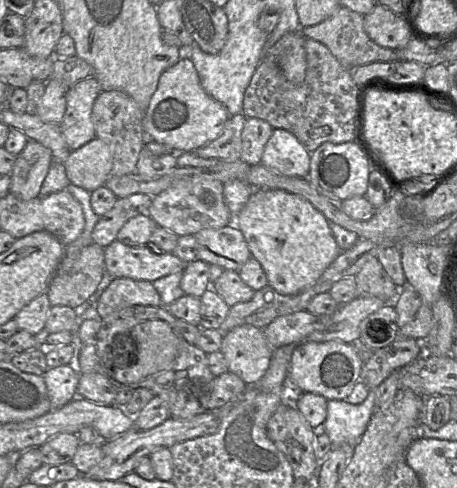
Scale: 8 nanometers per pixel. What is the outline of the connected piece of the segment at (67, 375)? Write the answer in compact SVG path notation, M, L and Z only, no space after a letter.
M74 363L47 369L43 377L52 409L59 409L75 398L79 375Z

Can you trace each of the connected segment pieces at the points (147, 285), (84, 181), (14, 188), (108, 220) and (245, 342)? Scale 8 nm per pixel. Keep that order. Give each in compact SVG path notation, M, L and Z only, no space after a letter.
M126 277L113 278L97 302L97 317L105 317L134 305L162 306L152 282Z
M96 137L71 151L64 166L70 183L93 192L105 186L112 175L112 153L107 143Z
M28 140L13 166L10 193L22 200L38 197L52 164L52 152L37 141Z
M133 194L125 198L118 198L113 208L100 216L92 233L93 243L106 248L117 239L123 225L131 218L140 214L147 214L152 204L153 196L147 194Z
M252 325L237 326L225 333L220 348L220 352L227 361L229 372L236 374L247 385L255 384L264 376L269 367L273 350L263 330Z

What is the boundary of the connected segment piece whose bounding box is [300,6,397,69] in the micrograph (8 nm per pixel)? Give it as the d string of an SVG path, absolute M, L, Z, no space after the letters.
M340 6L329 18L319 24L300 27L300 33L305 38L316 40L325 45L338 62L347 69L373 63L397 61L394 50L384 48L373 42L364 31L363 17L361 14Z

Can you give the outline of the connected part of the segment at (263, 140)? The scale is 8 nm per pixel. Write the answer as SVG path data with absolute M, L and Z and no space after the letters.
M247 118L242 131L241 160L249 165L261 164L265 146L274 128L260 118Z

